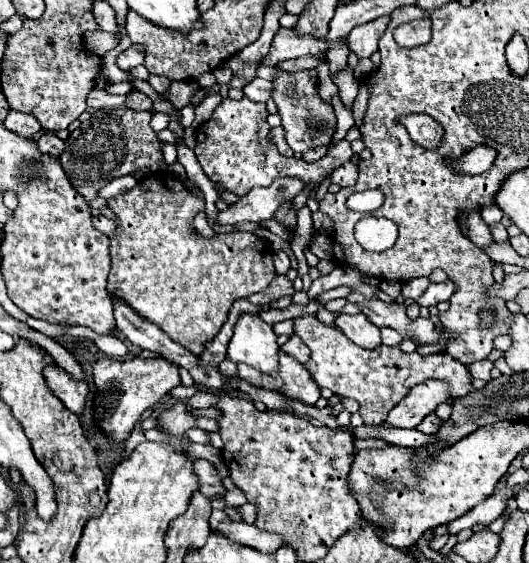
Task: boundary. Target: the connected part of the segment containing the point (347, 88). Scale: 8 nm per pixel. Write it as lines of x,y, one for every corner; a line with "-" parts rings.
346,66
344,70
332,74
332,82
338,86
340,98
344,100
344,104
346,104
348,108
352,108
352,102
354,102
354,98
356,98
356,94
358,94
358,88
360,88
360,82
356,80
352,68

